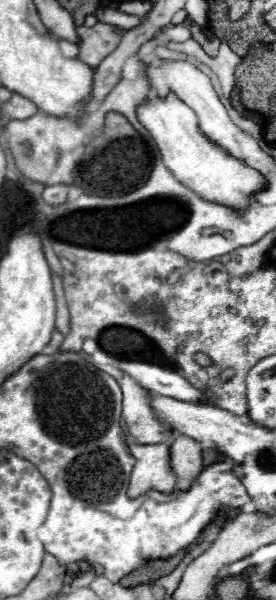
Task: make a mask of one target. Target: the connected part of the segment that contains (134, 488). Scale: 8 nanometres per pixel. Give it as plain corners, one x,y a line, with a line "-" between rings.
132,444
130,452
136,458
128,490
130,498
136,498
152,488
166,494
176,488
174,472
170,472
168,444

